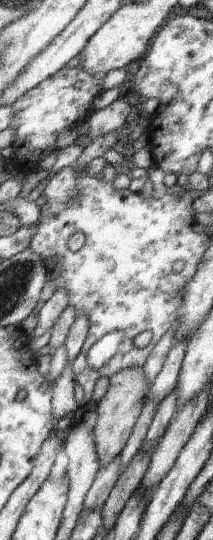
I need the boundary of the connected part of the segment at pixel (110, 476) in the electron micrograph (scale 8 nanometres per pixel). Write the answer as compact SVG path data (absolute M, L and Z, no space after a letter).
M120 455L108 463L108 465L100 466L96 473L96 477L86 494L84 500L84 509L94 511L94 509L102 509L110 491L116 485L120 477Z

